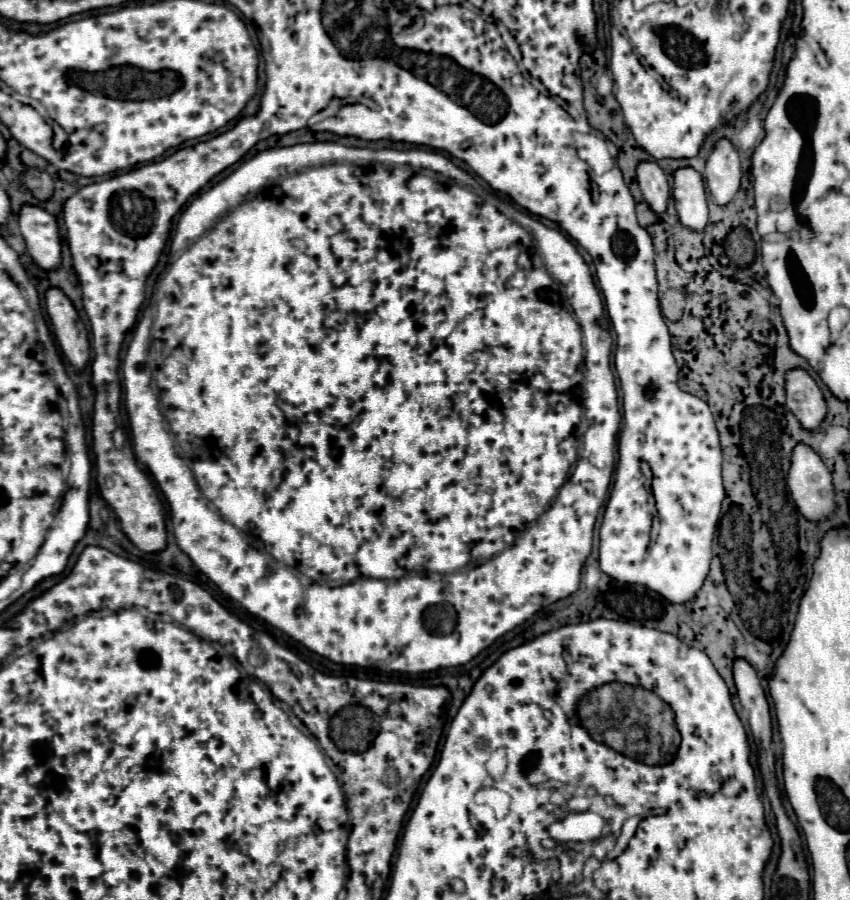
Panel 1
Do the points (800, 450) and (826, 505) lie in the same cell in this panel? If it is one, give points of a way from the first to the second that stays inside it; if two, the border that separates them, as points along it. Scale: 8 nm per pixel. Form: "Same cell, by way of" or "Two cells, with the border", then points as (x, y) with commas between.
Same cell, by way of (802, 481)

